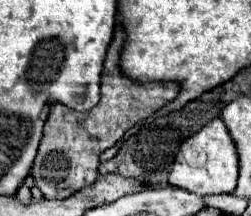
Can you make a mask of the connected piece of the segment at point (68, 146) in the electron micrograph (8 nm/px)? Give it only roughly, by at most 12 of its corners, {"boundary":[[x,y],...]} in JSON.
{"boundary":[[117,25],[101,101],[53,103],[31,175],[45,199],[99,177],[99,155],[179,95],[119,69]]}

